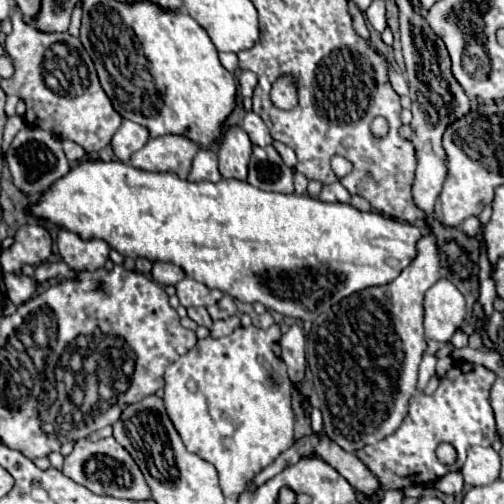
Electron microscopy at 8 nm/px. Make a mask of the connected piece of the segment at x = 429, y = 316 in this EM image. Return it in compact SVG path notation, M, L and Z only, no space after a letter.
M447 278L435 282L423 300L425 336L437 342L449 342L453 332L463 324L465 298Z

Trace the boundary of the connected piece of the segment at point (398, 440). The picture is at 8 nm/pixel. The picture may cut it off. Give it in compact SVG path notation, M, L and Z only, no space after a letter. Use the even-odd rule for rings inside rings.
M455 362L451 370L441 378L439 388L431 396L413 394L409 400L409 412L403 424L387 438L377 444L363 446L357 450L357 458L377 476L379 488L367 500L379 502L385 490L403 490L411 484L435 482L447 472L459 470L465 460L465 448L469 442L479 442L481 446L491 446L495 440L495 418L489 404L489 390L495 382L495 372L485 366ZM441 442L451 444L457 450L457 462L447 466L437 460L437 446Z

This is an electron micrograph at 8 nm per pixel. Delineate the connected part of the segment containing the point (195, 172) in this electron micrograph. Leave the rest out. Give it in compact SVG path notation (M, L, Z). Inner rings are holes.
M201 148L197 152L197 156L193 160L193 168L191 168L189 180L191 182L201 182L201 180L219 182L221 180L221 174L219 174L219 168L217 168L217 156L211 150Z

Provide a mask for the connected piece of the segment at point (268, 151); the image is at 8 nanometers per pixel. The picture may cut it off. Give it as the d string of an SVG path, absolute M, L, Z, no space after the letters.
M253 146L247 182L259 190L269 192L293 192L293 170L285 166L273 146Z

